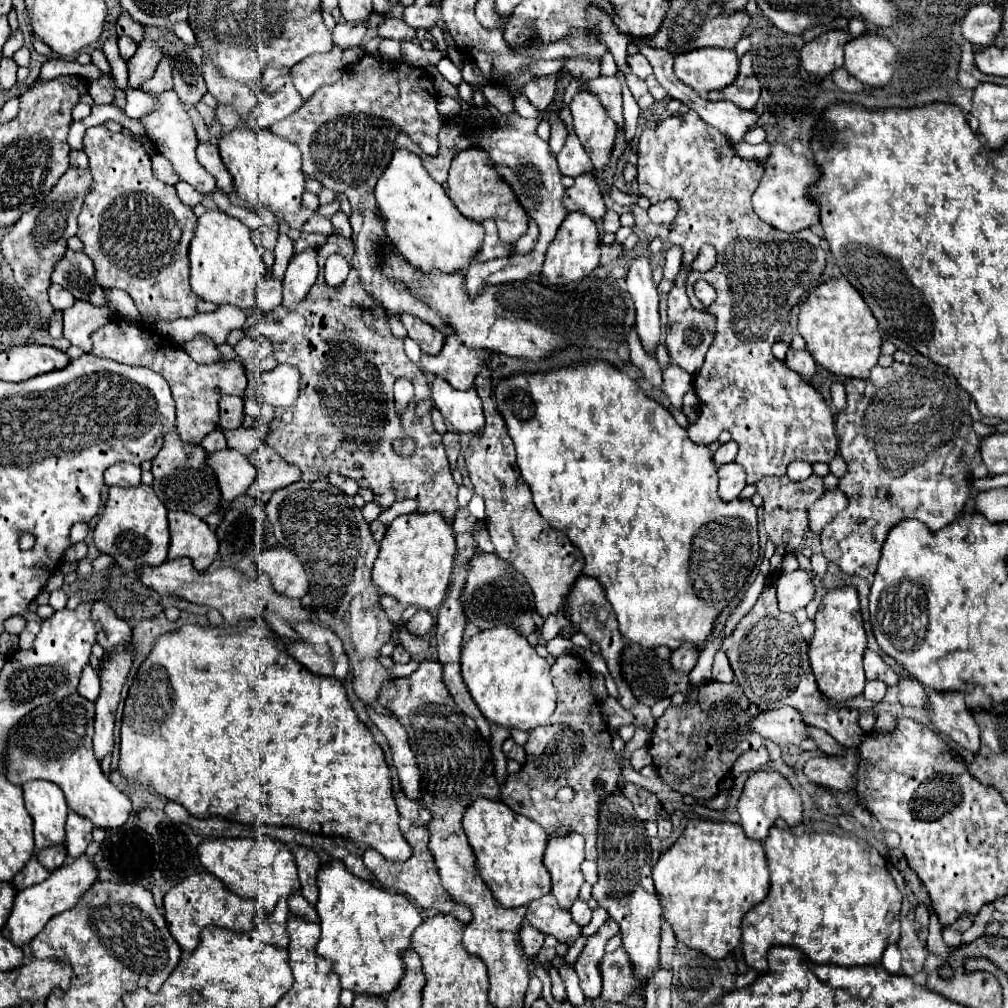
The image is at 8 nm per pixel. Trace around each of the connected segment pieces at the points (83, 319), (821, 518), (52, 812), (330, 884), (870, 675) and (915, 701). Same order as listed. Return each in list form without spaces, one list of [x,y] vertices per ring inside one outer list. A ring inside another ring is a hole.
[[[76,302],[68,312],[64,312],[64,338],[84,352],[92,350],[90,334],[110,322],[110,308],[96,308],[92,304]]]
[[[834,488],[834,490],[826,490],[820,500],[816,500],[812,504],[812,508],[808,508],[808,528],[812,534],[820,534],[822,528],[838,514],[846,508],[848,500],[844,496],[842,490]]]
[[[30,780],[22,784],[26,810],[34,820],[36,850],[64,842],[66,800],[62,790],[48,780]]]
[[[332,860],[318,872],[318,902],[322,936],[316,952],[334,962],[342,988],[368,994],[388,994],[402,976],[400,954],[410,948],[412,932],[422,924],[416,904],[398,892],[376,888],[352,876],[340,860]]]
[[[866,650],[864,654],[864,670],[866,670],[868,680],[882,680],[888,686],[898,684],[898,674],[872,650]]]
[[[900,678],[900,702],[904,706],[918,706],[918,708],[924,708],[926,706],[926,688],[916,680],[916,678],[908,678],[908,680],[902,680]]]

